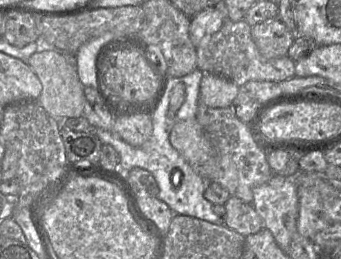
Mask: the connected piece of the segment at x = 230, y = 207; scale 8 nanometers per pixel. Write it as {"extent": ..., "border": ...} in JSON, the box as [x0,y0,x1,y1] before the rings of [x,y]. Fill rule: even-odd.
{"extent":[224,196,263,237],"border":[[[230,196],[225,207],[224,224],[229,229],[246,237],[255,234],[263,228],[263,222],[251,204]]]}

